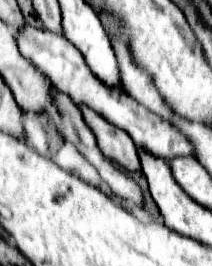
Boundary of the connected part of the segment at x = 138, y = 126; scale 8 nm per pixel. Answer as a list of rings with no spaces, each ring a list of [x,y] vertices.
[[[26,26],[16,36],[16,42],[20,46],[22,56],[26,56],[30,62],[34,62],[52,80],[52,84],[60,92],[68,94],[74,100],[74,104],[78,104],[78,106],[84,104],[84,106],[96,110],[108,122],[112,122],[114,126],[128,132],[128,136],[134,140],[136,146],[142,146],[150,154],[162,156],[162,158],[168,158],[168,160],[178,158],[178,156],[196,156],[192,142],[188,142],[188,138],[182,132],[178,132],[174,126],[170,126],[168,120],[160,118],[158,114],[152,114],[148,108],[138,104],[134,98],[130,98],[122,90],[106,88],[100,80],[96,80],[94,74],[88,70],[82,54],[70,42],[64,42],[62,36]]]

